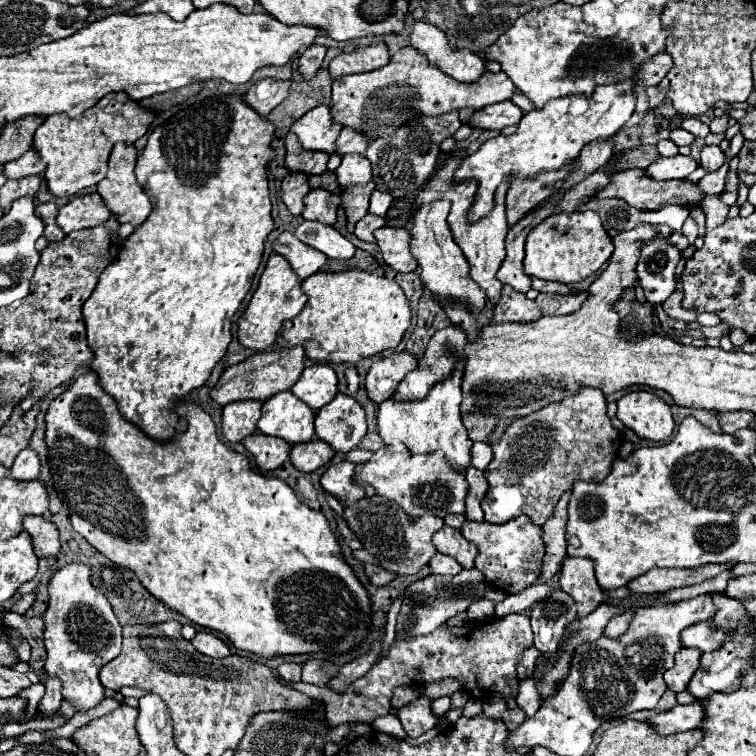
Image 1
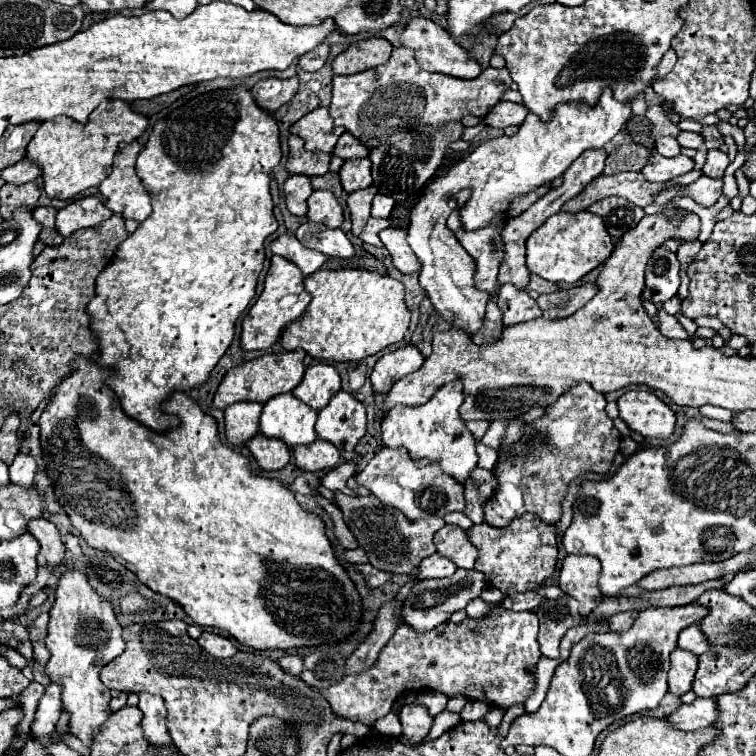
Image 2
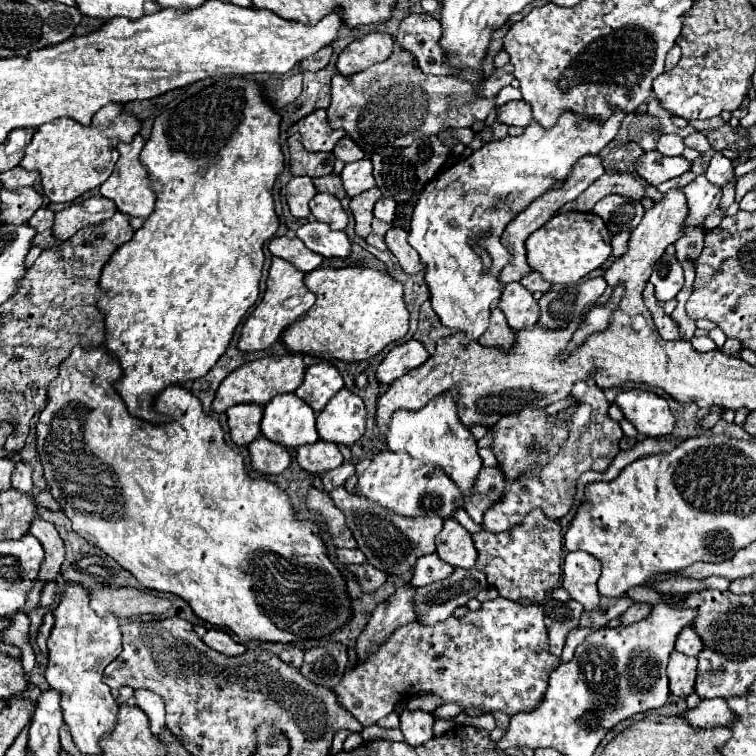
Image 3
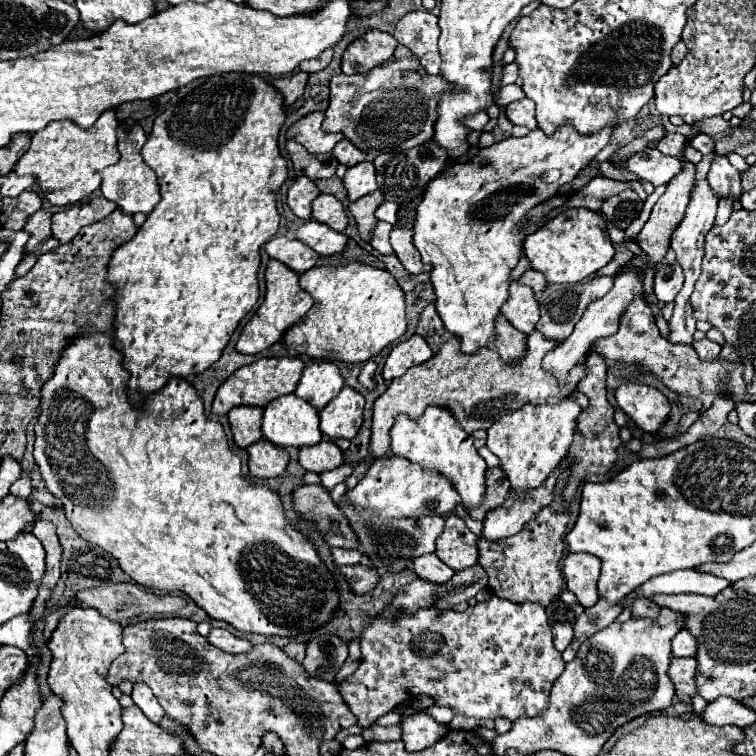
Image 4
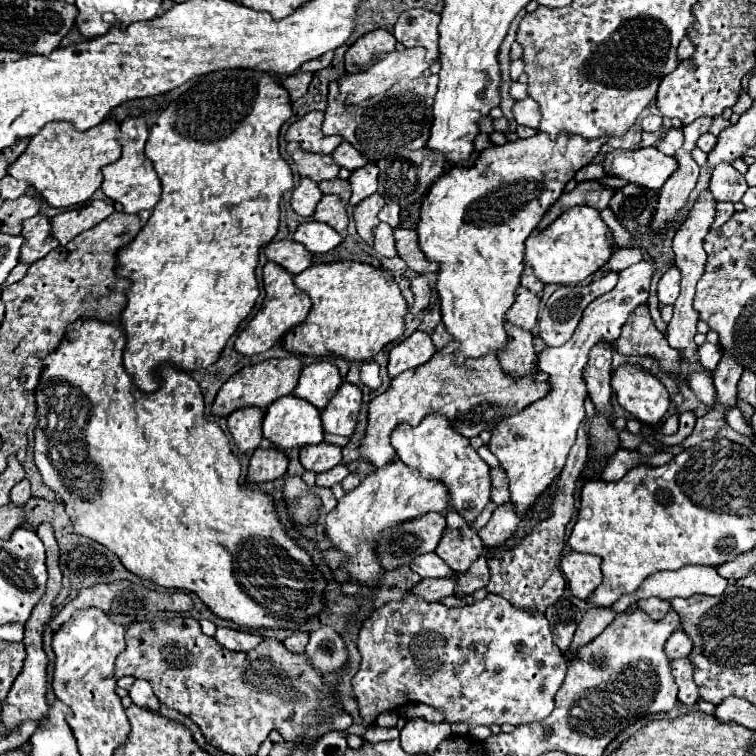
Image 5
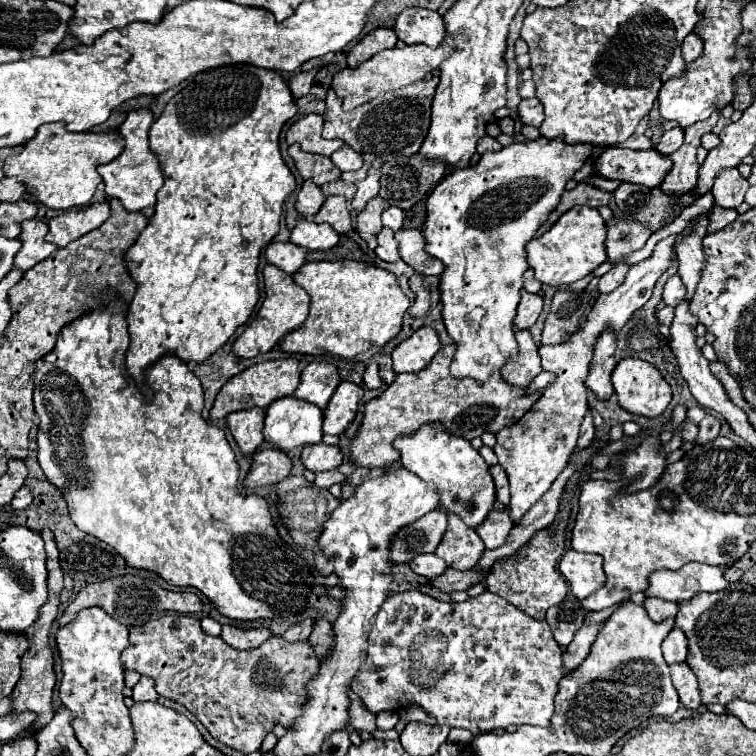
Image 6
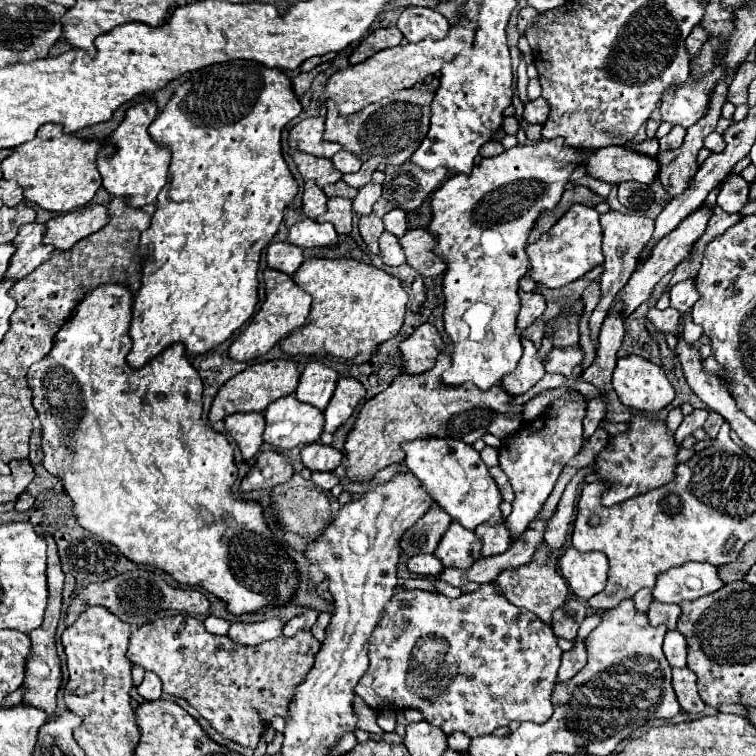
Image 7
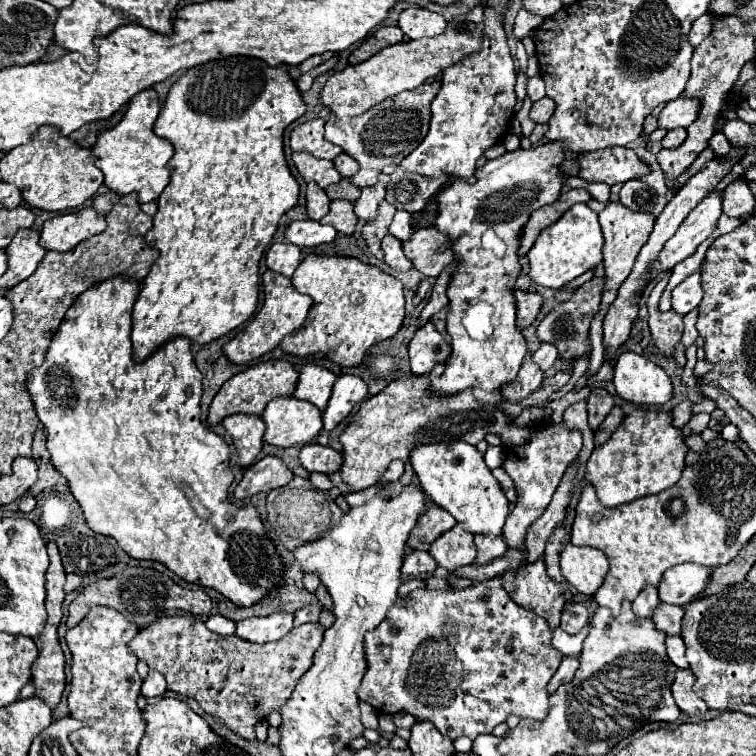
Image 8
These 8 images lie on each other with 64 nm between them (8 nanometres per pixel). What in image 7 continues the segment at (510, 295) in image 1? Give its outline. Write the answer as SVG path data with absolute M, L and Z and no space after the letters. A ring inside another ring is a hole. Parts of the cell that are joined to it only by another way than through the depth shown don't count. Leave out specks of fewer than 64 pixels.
M520 290L518 294L520 294L520 300L522 300L522 306L520 306L520 314L518 314L516 326L518 326L520 330L524 330L524 328L528 328L528 326L544 312L546 302L544 302L544 296L538 294L538 292L528 294L528 292Z

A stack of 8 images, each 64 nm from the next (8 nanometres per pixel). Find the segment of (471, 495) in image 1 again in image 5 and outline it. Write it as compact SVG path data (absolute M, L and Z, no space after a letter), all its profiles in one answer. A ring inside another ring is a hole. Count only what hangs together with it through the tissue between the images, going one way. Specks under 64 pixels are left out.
M500 466L490 468L490 478L492 478L492 494L490 494L490 500L496 506L508 502L510 500L510 496L508 496L508 478L504 476L504 470Z

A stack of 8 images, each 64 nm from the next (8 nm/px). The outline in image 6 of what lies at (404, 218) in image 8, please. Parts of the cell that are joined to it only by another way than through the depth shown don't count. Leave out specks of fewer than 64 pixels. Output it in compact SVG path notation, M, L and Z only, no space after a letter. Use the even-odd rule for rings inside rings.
M390 206L390 208L384 210L384 214L382 214L382 224L384 226L398 232L402 228L402 222L404 222L404 214L402 214L402 210L398 206Z

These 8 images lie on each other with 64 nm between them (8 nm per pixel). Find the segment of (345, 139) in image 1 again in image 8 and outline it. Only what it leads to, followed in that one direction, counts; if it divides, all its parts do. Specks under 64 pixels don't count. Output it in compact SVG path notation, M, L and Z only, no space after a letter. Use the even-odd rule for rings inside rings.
M342 152L342 154L338 154L336 158L334 158L334 166L336 166L336 170L344 176L344 178L348 178L348 176L354 176L356 172L358 172L358 162L352 158L352 156L348 156L346 152Z

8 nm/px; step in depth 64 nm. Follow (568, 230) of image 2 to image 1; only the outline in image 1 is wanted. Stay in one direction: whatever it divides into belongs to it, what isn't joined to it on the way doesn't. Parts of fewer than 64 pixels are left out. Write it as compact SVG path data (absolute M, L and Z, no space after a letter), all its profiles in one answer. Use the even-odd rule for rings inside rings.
M560 212L542 220L526 238L526 258L524 272L542 280L556 280L564 284L580 282L592 276L614 252L614 244L600 224L600 216L596 212Z

